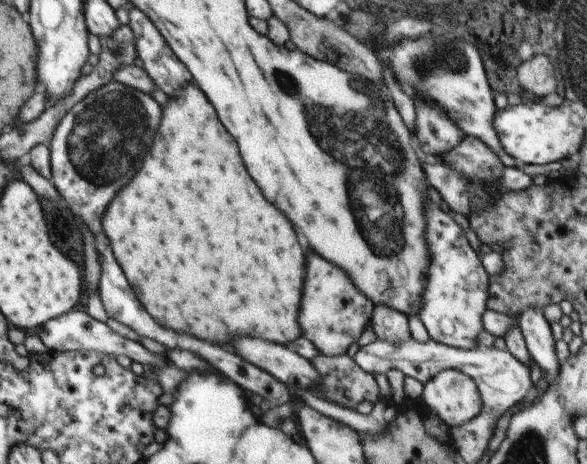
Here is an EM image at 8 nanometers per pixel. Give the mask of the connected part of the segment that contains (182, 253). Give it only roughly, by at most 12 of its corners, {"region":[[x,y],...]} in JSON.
{"region":[[197,86],[103,228],[163,328],[289,345],[305,252]]}

